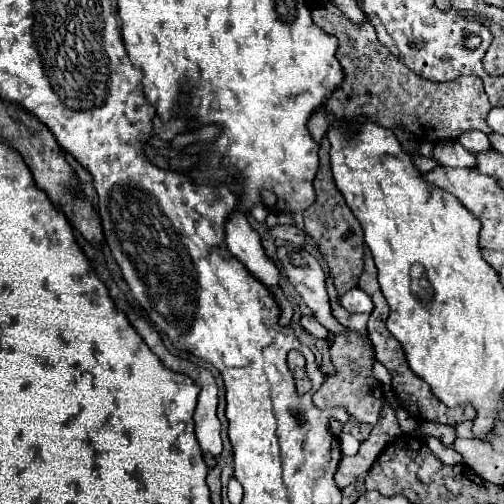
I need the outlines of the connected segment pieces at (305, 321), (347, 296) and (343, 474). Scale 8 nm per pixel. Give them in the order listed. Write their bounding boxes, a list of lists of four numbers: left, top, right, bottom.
[[300,315,328,339],[340,287,374,313],[334,451,368,487]]

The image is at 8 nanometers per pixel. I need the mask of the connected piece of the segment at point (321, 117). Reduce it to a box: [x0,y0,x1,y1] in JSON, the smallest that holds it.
[310,109,328,143]

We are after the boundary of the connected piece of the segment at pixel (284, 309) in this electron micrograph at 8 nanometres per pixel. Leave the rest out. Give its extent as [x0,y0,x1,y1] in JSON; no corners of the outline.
[268,287,292,327]

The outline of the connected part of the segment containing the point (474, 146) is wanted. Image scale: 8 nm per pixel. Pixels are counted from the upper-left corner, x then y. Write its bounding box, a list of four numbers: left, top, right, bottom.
[458,131,490,153]

